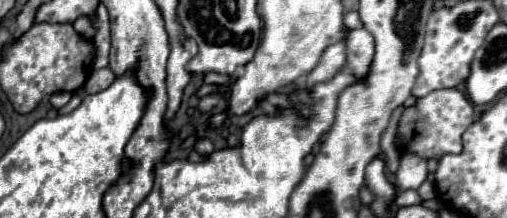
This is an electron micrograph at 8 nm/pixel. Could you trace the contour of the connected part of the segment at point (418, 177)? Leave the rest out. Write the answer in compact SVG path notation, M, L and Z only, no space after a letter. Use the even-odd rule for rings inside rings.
M400 152L400 166L396 172L396 184L402 190L416 190L428 176L428 168L426 168L426 160L420 158L420 154L416 152Z

